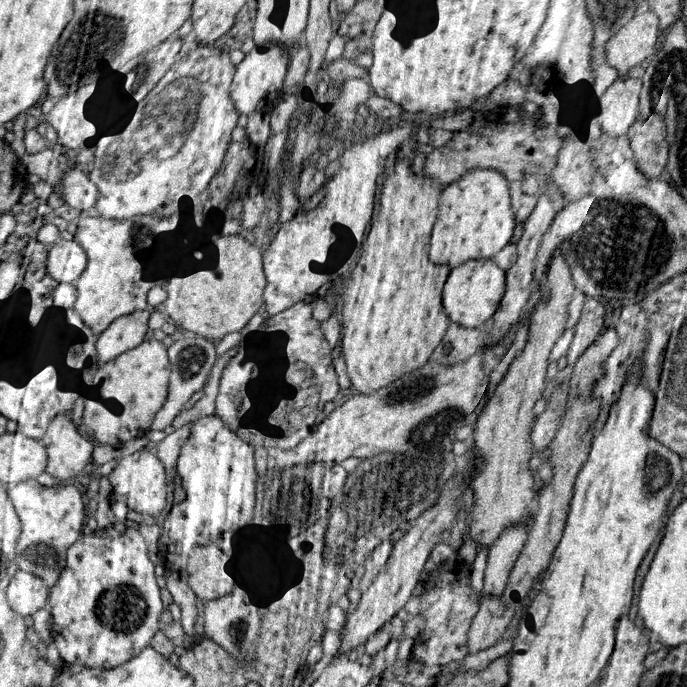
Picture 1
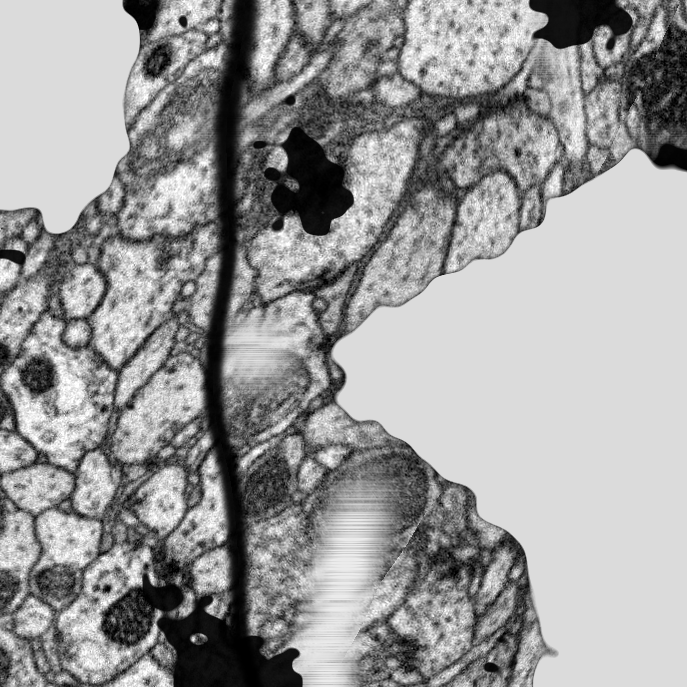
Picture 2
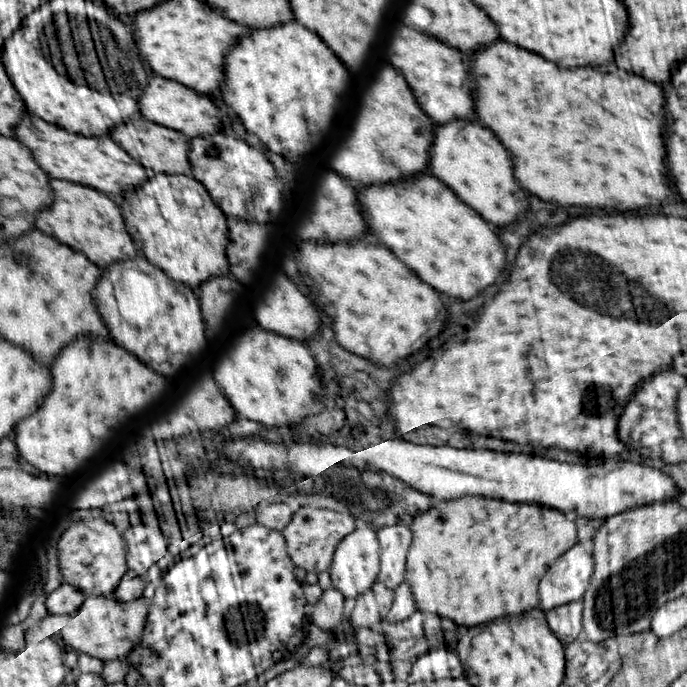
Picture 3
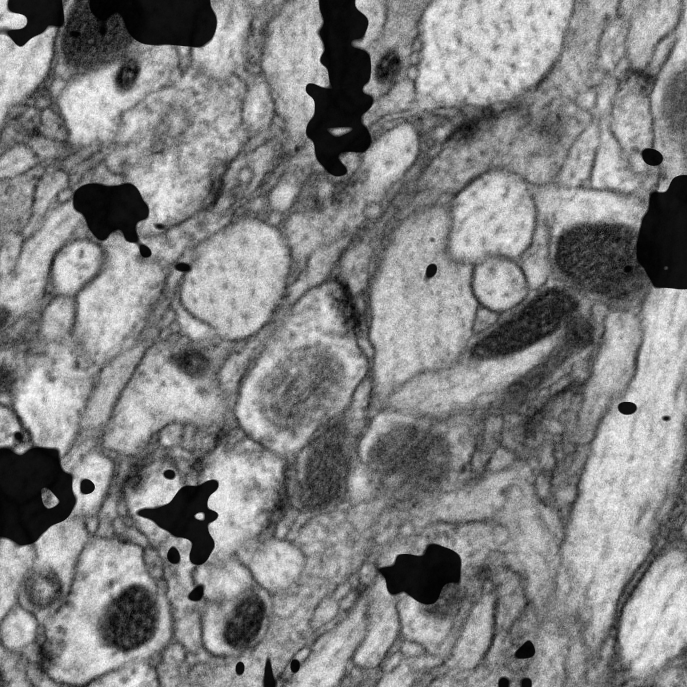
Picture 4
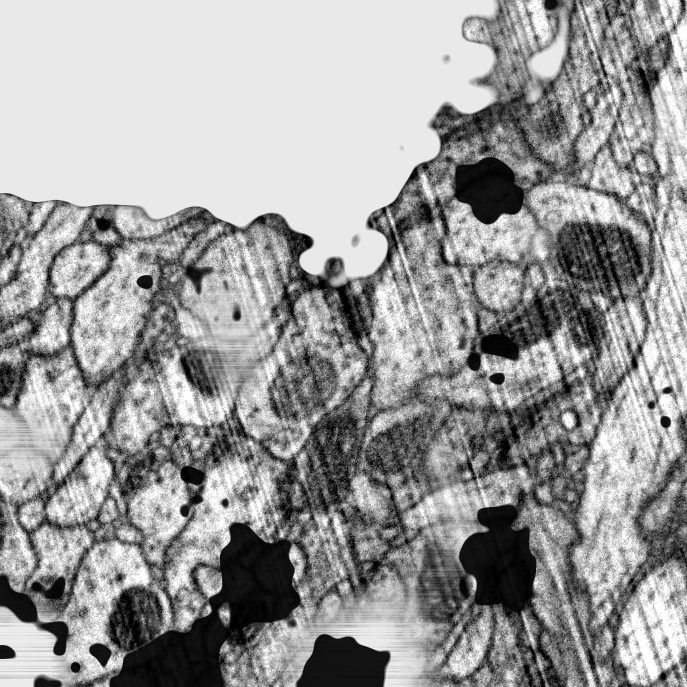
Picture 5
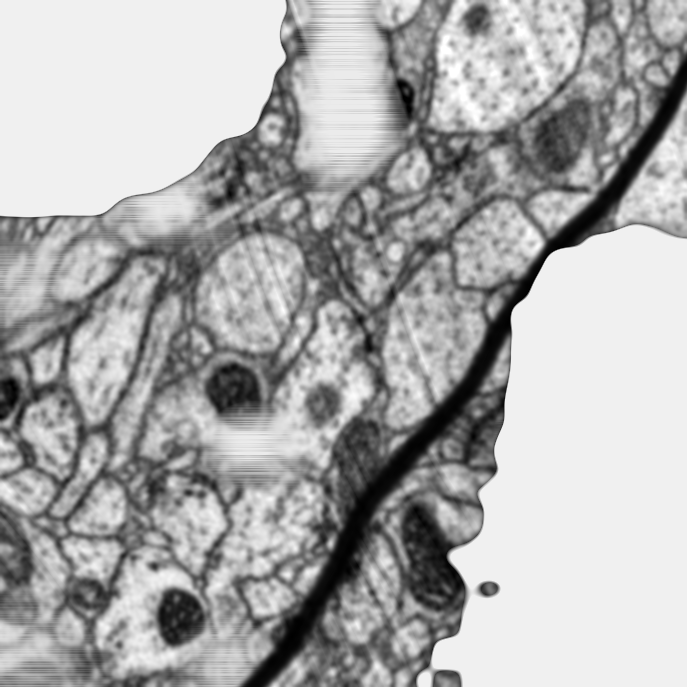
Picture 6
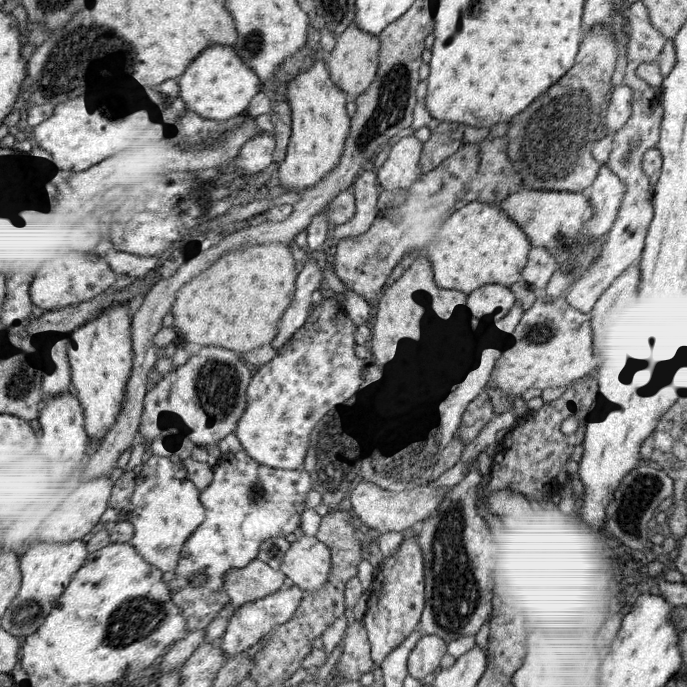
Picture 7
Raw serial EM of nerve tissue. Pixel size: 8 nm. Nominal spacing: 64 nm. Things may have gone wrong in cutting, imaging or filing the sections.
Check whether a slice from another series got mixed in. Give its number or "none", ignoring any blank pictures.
3

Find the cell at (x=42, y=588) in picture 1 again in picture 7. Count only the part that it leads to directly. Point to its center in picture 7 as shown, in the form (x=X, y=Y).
(x=4, y=653)

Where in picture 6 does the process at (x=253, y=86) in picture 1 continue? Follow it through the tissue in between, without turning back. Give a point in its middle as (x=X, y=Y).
(x=274, y=126)

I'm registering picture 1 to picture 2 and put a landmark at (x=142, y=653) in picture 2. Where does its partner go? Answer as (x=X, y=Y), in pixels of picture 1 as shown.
(x=143, y=648)

